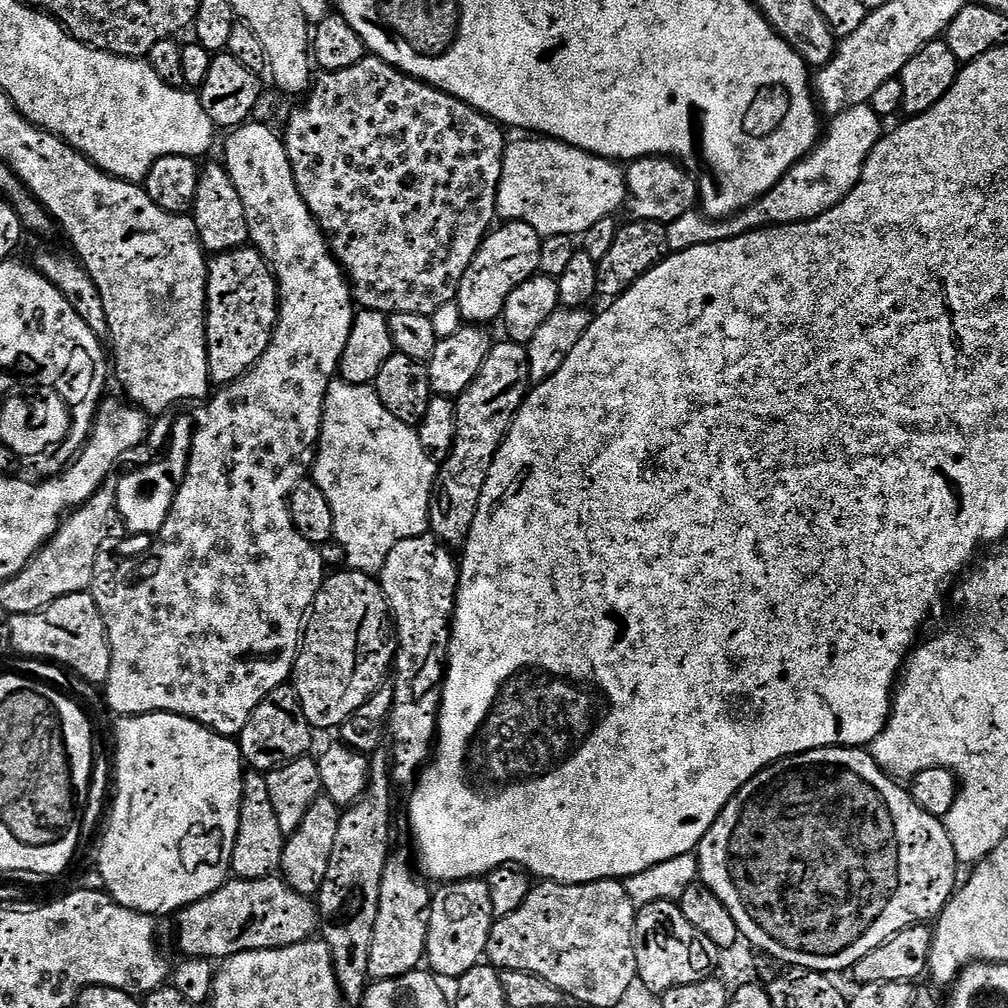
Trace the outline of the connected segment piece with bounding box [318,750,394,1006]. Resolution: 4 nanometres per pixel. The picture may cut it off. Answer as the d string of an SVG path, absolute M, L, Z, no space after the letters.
M384 750L371 753L368 785L355 804L341 811L330 866L318 897L322 939L332 955L336 981L348 1006L358 1006L364 1001L370 983L370 941L378 918L382 874L392 848L392 788L389 753Z

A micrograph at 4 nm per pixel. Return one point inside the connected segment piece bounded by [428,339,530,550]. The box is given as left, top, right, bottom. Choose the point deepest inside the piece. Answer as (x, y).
(484, 412)

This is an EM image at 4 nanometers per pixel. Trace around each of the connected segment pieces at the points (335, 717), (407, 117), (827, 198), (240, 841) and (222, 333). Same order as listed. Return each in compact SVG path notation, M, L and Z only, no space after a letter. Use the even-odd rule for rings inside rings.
M336 570L325 579L320 587L312 610L306 620L302 633L300 650L296 654L296 665L292 668L290 683L295 688L302 710L311 722L313 729L339 729L341 724L375 694L380 685L385 683L390 672L390 648L384 645L384 623L390 620L388 599L380 588L379 579L367 572Z
M371 54L365 55L362 62L346 70L321 71L315 77L304 102L305 104L289 118L288 129L282 132L284 148L288 151L290 166L294 170L294 182L310 214L319 222L320 228L327 236L333 256L339 260L340 267L344 269L352 285L355 303L361 309L369 308L385 314L401 312L435 317L439 308L446 307L448 303L451 305L455 301L463 274L470 266L470 262L474 261L479 247L493 227L492 220L497 219L496 195L504 165L505 129L466 102L424 83L423 80L407 76L392 64L387 64L385 60L379 60ZM348 212L360 224L348 224Z
M871 103L850 106L850 110L842 110L836 116L831 117L830 123L832 125L829 128L827 125L826 131L816 147L808 155L803 156L767 194L758 197L748 208L743 208L741 212L726 220L714 220L710 216L705 216L700 210L682 214L682 218L674 218L674 222L666 225L666 242L669 253L690 250L694 246L703 244L722 242L747 232L755 232L758 228L775 228L778 224L800 224L803 220L818 218L822 214L826 214L826 210L841 204L846 198L846 194L850 194L850 190L854 190L854 186L866 166L866 158L870 158L874 146L880 141L881 136L885 135L886 128L880 125L883 124L882 117L872 109Z
M255 770L245 771L242 798L244 800L240 803L238 834L234 838L232 851L231 875L237 880L266 878L279 869L286 839L282 826L278 826L278 814L274 814L274 806L270 802L267 775Z
M251 246L236 248L233 252L221 252L208 260L208 307L206 309L206 338L208 339L208 378L213 385L235 384L259 362L268 349L272 332L276 329L276 313L280 293L276 275L261 252Z

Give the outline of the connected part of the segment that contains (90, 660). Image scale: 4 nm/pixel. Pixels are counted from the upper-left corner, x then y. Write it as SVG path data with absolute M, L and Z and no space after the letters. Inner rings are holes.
M91 591L66 594L37 612L12 616L10 622L12 647L24 656L37 656L40 660L57 660L73 668L84 680L103 686L110 674L110 646L108 631L104 628L102 614L94 602Z

